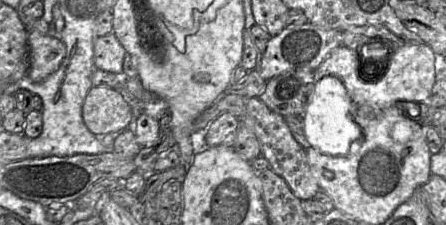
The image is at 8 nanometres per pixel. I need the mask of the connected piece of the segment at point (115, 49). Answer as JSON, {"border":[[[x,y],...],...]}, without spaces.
{"border":[[[113,32],[106,36],[96,37],[95,68],[111,73],[123,73],[123,61],[126,54],[126,50]]]}

